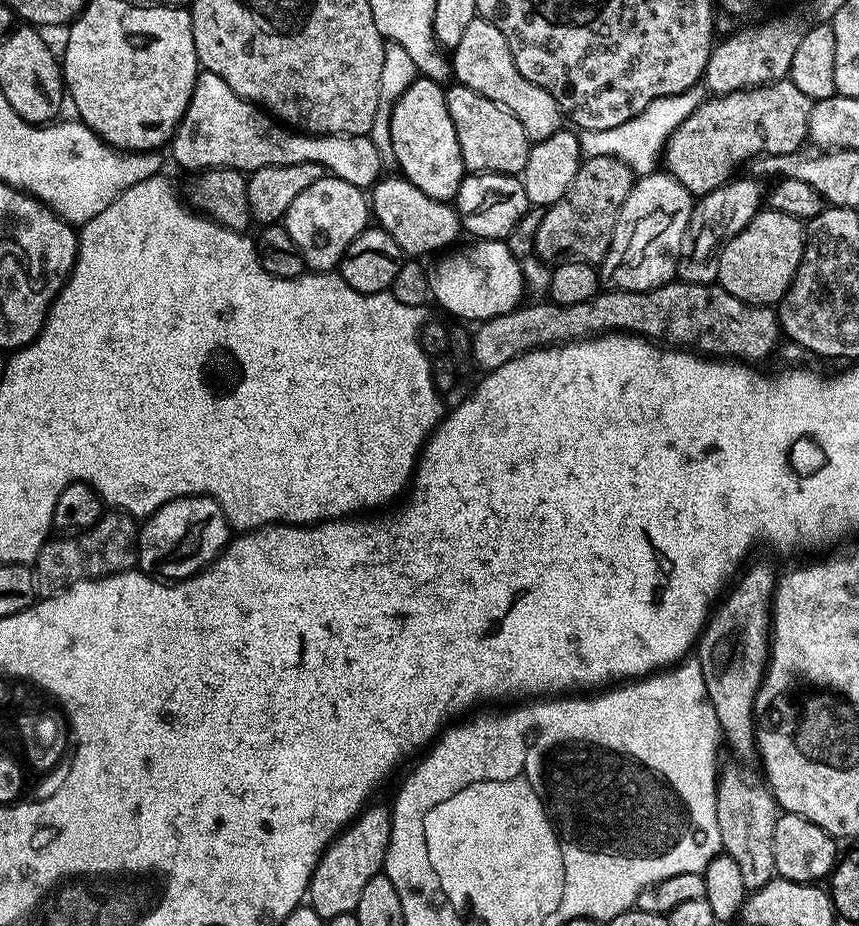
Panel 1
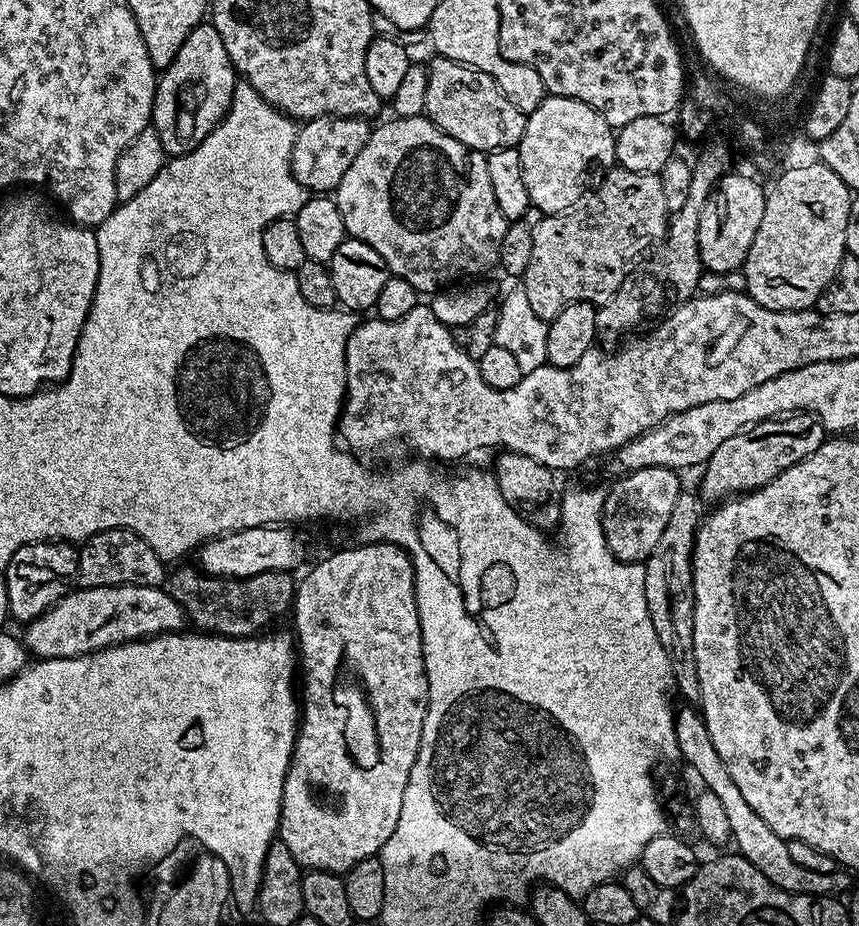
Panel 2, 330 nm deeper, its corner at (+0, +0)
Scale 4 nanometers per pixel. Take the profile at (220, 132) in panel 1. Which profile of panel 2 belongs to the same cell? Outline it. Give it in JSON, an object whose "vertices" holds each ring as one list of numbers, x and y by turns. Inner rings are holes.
{"vertices":[[202,22,190,30,186,42,182,42,182,50,174,54,174,62,159,73,156,82,150,124,156,129,158,138,162,138,162,146,169,157,194,150,220,125,232,107,237,83,238,73,232,67,224,39,216,27,210,22]]}

